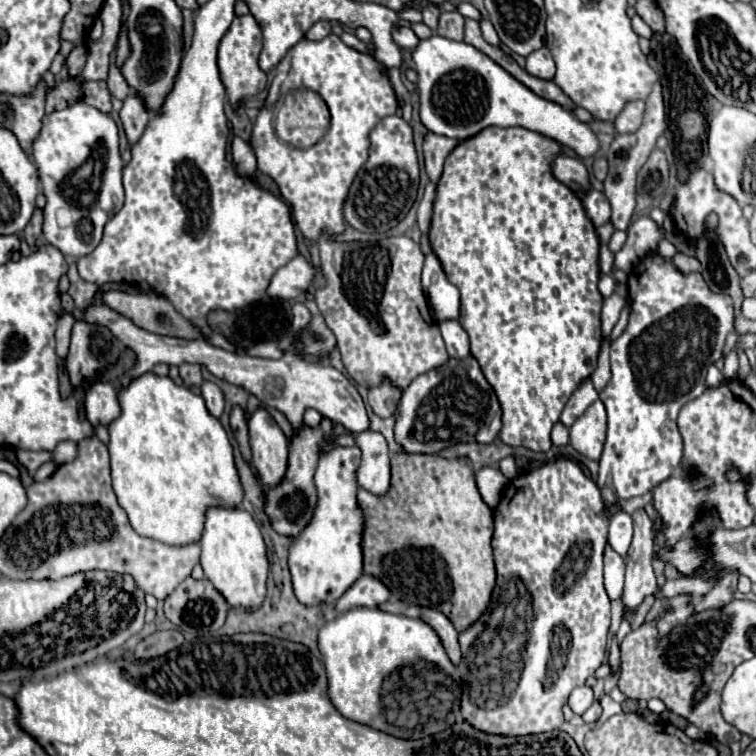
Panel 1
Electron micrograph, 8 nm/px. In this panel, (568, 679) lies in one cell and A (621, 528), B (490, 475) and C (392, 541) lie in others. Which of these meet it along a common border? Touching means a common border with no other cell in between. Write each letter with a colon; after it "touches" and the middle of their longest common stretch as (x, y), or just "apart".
A: touches (607, 530)
B: touches (501, 496)
C: touches (496, 575)

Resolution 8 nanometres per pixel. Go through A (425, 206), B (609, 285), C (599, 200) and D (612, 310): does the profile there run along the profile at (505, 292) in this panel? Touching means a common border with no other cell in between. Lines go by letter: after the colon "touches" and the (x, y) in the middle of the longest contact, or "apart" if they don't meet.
A: touches (432, 209)
B: touches (598, 287)
C: touches (587, 214)
D: touches (600, 319)

